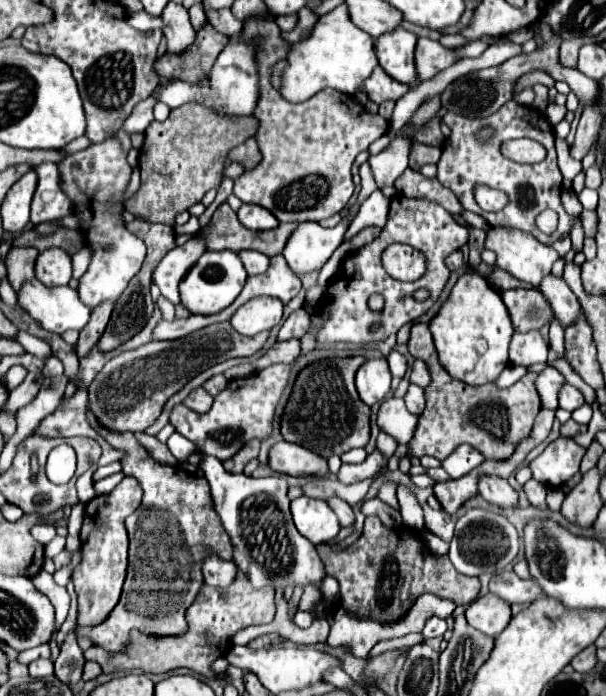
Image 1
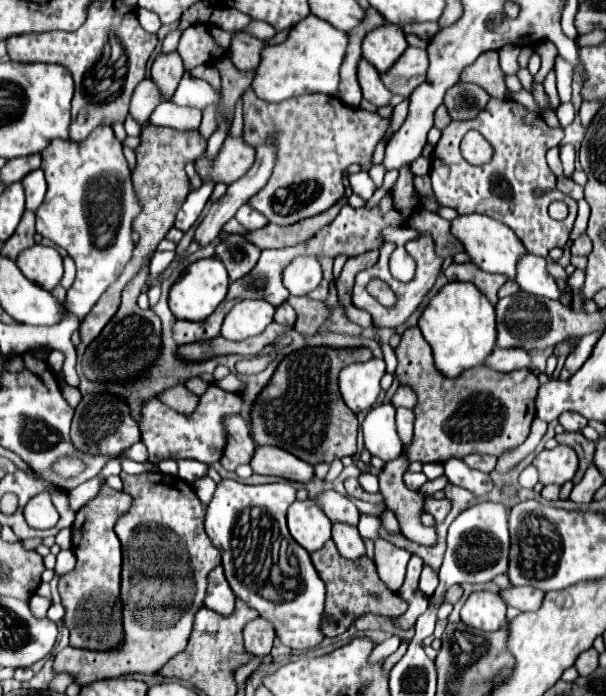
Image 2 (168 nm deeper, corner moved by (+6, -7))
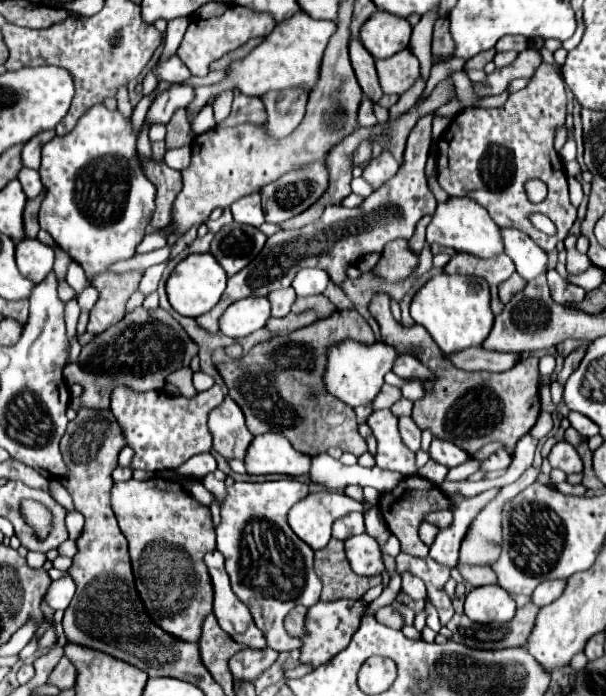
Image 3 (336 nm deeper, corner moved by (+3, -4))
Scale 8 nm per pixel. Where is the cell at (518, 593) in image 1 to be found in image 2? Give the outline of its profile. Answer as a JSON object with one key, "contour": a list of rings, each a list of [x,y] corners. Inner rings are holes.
{"contour":[[[506,587],[500,589],[500,597],[506,605],[516,607],[518,611],[536,611],[542,605],[544,591],[536,587]]]}

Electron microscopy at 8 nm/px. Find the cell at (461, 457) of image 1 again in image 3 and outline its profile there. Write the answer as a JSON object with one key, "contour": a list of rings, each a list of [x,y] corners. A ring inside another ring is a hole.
{"contour":[[[499,450],[499,454],[489,456],[487,460],[483,460],[481,470],[491,472],[491,470],[507,470],[511,464],[511,454],[507,450]]]}

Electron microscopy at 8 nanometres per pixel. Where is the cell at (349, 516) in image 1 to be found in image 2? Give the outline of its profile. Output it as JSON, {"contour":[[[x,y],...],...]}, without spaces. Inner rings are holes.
{"contour":[[[334,523],[332,525],[332,541],[336,543],[340,555],[346,559],[358,559],[366,553],[362,537],[354,525]]]}

